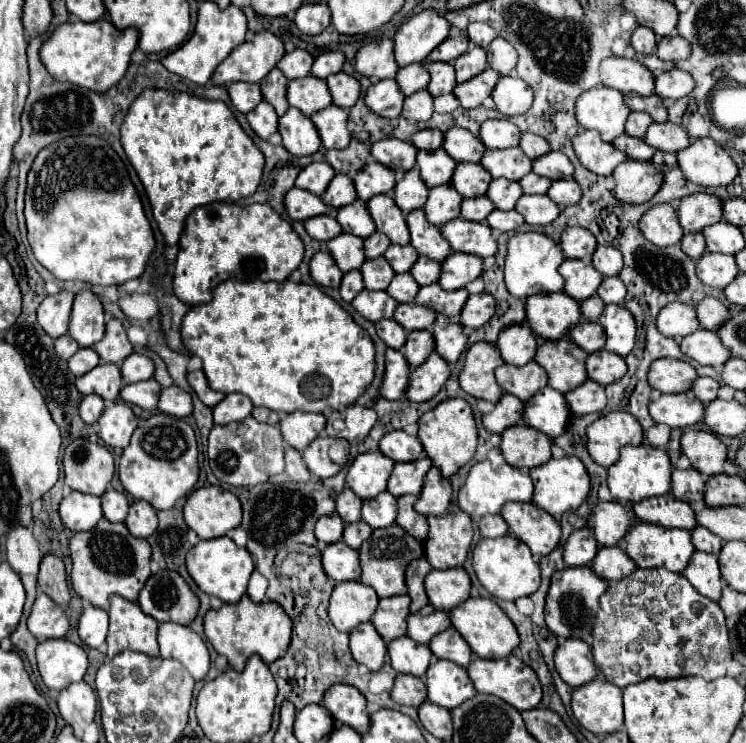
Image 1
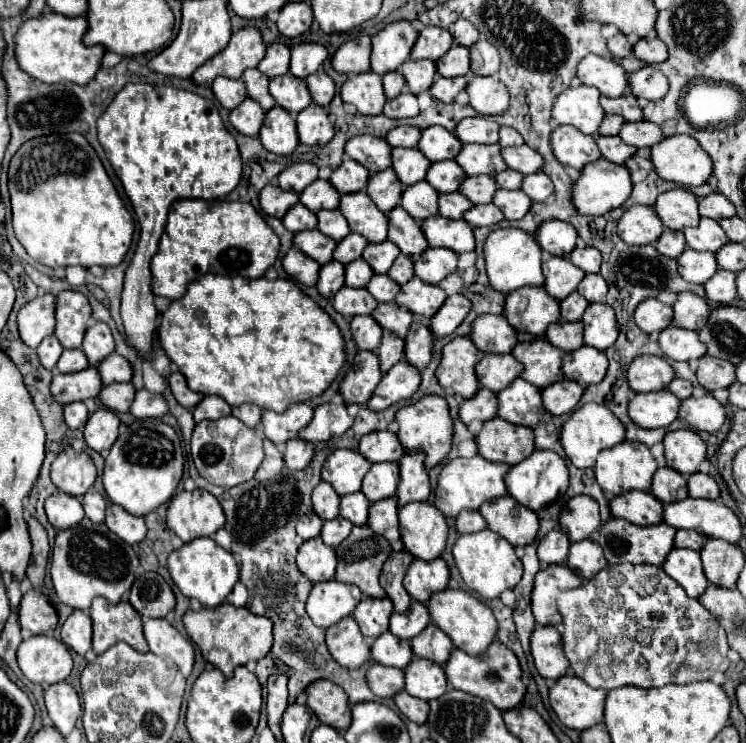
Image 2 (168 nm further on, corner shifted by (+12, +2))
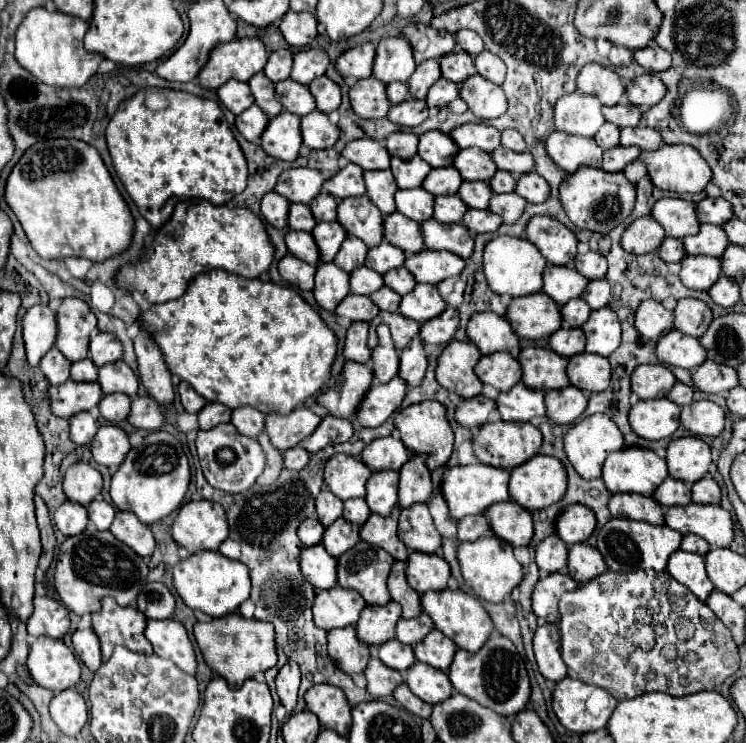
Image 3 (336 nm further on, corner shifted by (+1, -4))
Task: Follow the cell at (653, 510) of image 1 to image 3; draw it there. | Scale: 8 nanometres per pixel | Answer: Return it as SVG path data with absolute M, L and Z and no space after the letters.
M619 493L611 495L609 511L613 517L625 517L635 521L647 521L651 525L663 525L663 507L655 503L653 497L645 497L639 493Z

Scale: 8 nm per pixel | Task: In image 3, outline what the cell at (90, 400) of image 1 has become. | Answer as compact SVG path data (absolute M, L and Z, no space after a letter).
M87 411L71 417L69 425L71 425L71 441L77 445L89 445L97 433L97 421Z

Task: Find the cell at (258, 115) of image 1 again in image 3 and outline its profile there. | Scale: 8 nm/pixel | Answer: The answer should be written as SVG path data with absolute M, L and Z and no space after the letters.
M251 105L247 111L237 115L237 119L235 119L239 133L253 143L259 143L267 123L269 123L269 117L263 113L263 109L259 105Z

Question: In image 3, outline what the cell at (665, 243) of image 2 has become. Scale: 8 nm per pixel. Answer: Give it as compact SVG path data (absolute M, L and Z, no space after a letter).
M665 237L665 241L661 243L661 249L659 249L659 255L665 263L679 263L685 257L683 241L675 239L675 237Z

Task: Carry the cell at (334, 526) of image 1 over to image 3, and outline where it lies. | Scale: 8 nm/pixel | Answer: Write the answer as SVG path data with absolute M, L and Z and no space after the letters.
M307 517L307 519L299 525L297 535L299 535L299 539L301 539L301 543L303 543L305 547L311 547L311 545L319 545L319 543L321 543L323 531L325 531L325 527L319 523L319 519Z

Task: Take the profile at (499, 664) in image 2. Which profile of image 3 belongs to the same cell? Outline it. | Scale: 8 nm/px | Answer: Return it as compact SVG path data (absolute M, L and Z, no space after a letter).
M497 631L473 655L469 651L465 651L465 649L459 649L455 653L453 665L449 669L449 679L451 679L453 687L459 693L475 699L483 707L489 707L495 713L501 713L505 717L513 717L519 711L523 711L527 701L529 701L529 697L531 697L529 675L525 671L523 659L519 657L515 645L507 637L497 633Z

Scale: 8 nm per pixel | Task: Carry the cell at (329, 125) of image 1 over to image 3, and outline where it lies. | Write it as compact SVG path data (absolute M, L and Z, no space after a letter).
M313 111L301 119L303 143L311 149L327 149L333 147L339 139L339 127L329 121L329 117L321 111Z

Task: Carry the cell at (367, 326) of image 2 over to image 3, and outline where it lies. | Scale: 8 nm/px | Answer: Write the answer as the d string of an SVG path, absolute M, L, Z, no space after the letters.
M351 323L349 331L347 331L343 355L357 363L369 363L371 349L367 347L367 335L369 335L369 323Z

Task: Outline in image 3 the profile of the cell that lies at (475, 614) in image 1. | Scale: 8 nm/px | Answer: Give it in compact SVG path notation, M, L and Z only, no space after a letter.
M451 589L427 591L425 595L421 595L421 607L433 619L435 629L439 629L459 649L465 649L465 651L479 651L479 647L483 647L483 643L491 637L495 629L489 613L483 609L479 599L465 591L451 591Z

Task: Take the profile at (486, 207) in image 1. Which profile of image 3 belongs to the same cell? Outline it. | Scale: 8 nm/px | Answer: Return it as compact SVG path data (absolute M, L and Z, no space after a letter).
M459 195L451 197L435 197L435 219L441 223L461 223L467 213L467 205L459 199Z

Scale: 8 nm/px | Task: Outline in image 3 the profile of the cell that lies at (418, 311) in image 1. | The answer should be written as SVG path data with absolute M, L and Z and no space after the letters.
M379 311L379 315L371 321L371 329L369 329L369 347L373 349L375 343L379 343L377 337L377 327L385 323L391 329L391 337L395 341L395 347L401 351L403 347L407 347L407 343L419 333L419 323L413 319L403 317L401 313L387 313L387 311Z

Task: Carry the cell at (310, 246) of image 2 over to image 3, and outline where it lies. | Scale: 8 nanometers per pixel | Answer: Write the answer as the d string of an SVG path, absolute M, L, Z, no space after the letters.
M291 231L291 233L287 233L285 243L287 243L289 251L291 251L297 259L301 259L301 261L305 261L305 263L309 263L309 265L313 265L313 267L319 265L321 255L319 255L319 247L315 245L315 239L313 239L311 233Z

